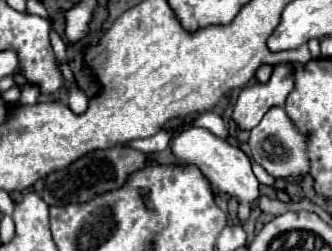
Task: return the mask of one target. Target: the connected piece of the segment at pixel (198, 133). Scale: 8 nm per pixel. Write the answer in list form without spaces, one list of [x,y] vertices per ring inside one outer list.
[[[187,126],[187,128],[179,130],[173,136],[173,140],[171,140],[171,152],[181,162],[197,166],[203,172],[203,176],[211,182],[211,186],[215,186],[219,192],[235,196],[239,200],[239,218],[241,220],[249,218],[251,204],[253,204],[253,200],[259,198],[259,182],[257,182],[255,174],[251,172],[249,158],[237,146],[231,146],[229,142],[217,138],[207,128]]]

